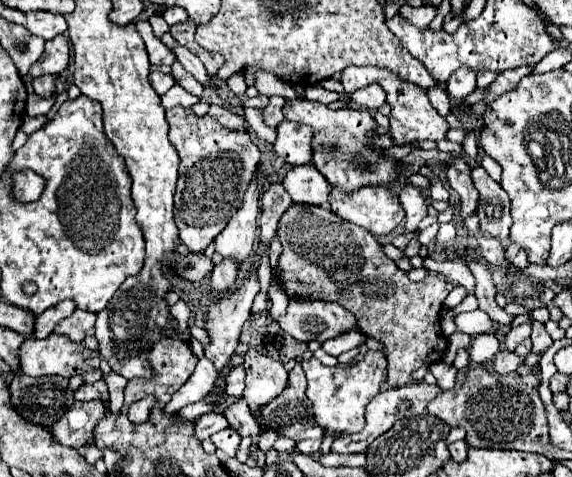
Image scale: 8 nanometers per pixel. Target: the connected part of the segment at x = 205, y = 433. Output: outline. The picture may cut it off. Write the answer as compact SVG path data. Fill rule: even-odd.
M205 413L201 417L197 417L193 421L193 427L195 427L195 439L199 441L205 441L207 437L211 437L213 433L225 429L229 423L223 415L215 415L215 413Z

